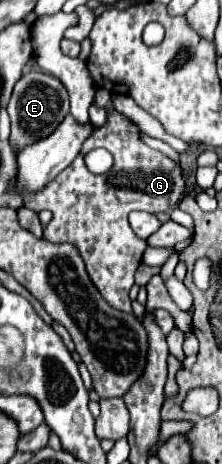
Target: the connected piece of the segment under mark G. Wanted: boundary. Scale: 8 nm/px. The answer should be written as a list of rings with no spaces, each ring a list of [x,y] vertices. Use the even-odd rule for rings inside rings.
[[[112,108],[112,110],[108,110],[106,124],[94,128],[90,138],[82,144],[82,152],[76,156],[76,160],[64,172],[60,172],[60,176],[56,176],[42,192],[38,192],[36,196],[30,196],[26,200],[26,208],[50,210],[52,220],[44,228],[44,238],[50,240],[52,244],[72,244],[80,252],[80,256],[86,264],[86,272],[88,272],[92,284],[102,294],[102,298],[112,308],[118,308],[120,312],[132,314],[128,292],[134,284],[134,272],[142,260],[142,254],[146,250],[147,243],[138,238],[130,228],[128,214],[132,210],[168,212],[170,208],[174,208],[184,198],[184,194],[186,194],[186,182],[184,182],[184,172],[182,172],[180,162],[174,162],[174,160],[170,160],[170,156],[148,148],[140,140],[140,128],[132,120],[128,120],[124,114],[120,114],[118,110]],[[94,148],[106,148],[114,156],[114,166],[106,174],[92,174],[84,164],[86,152],[90,152]]]

